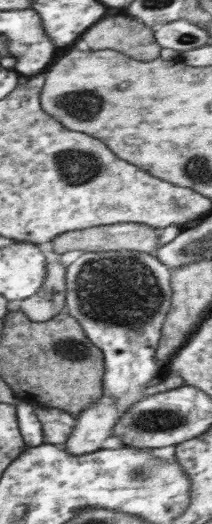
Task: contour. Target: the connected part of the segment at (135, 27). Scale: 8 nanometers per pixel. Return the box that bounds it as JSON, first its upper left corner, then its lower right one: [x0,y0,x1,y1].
[81,17,160,61]

